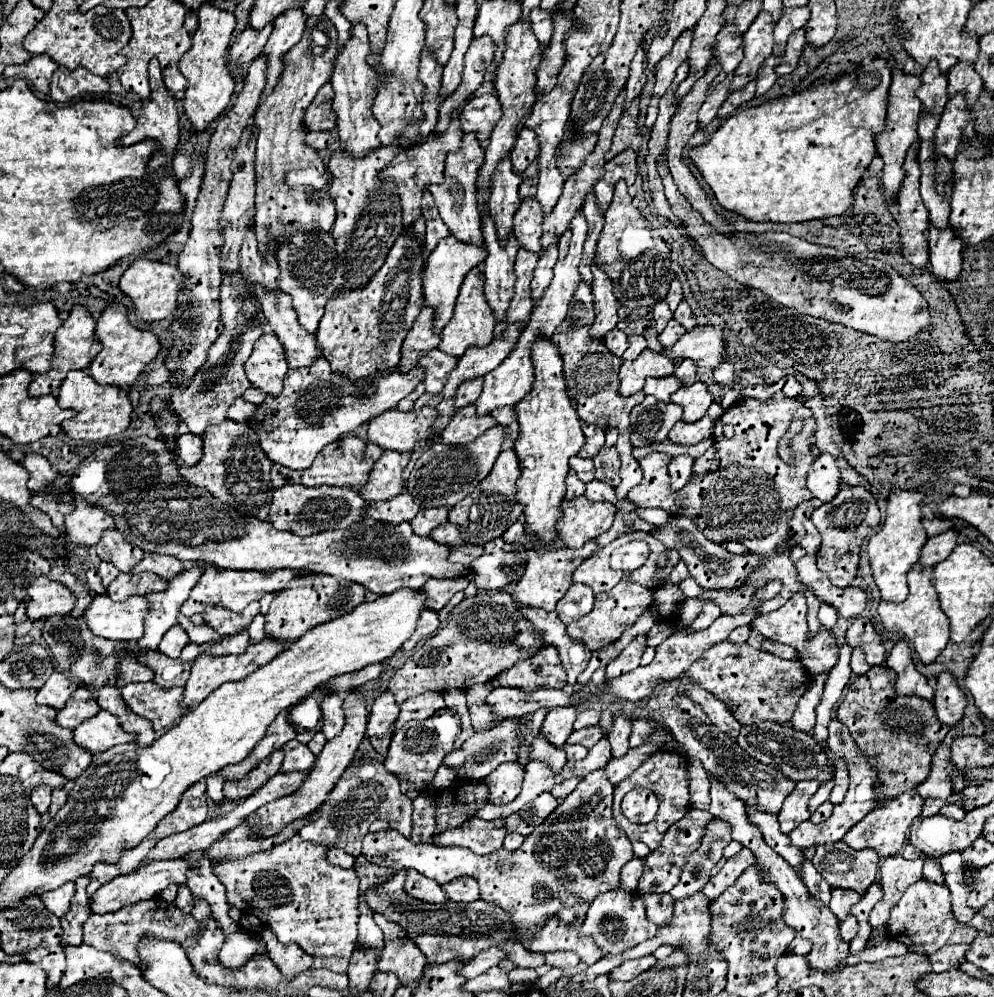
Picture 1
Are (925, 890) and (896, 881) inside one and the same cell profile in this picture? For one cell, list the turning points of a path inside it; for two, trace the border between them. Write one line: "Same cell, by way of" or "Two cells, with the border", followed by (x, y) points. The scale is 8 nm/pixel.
Two cells, with the border (887, 925), (892, 909), (904, 896), (908, 887), (911, 887), (914, 883), (919, 883), (923, 879)

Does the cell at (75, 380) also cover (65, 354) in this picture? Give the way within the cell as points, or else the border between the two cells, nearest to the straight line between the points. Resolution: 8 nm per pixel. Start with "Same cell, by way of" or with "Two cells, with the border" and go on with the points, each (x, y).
Two cells, with the border (57, 397), (59, 395), (60, 387), (62, 386), (64, 379), (66, 379), (66, 375), (70, 371), (87, 370)

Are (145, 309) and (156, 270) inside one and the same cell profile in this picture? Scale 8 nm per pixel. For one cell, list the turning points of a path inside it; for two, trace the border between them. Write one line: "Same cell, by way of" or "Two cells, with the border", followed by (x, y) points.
Same cell, by way of (165, 276)

